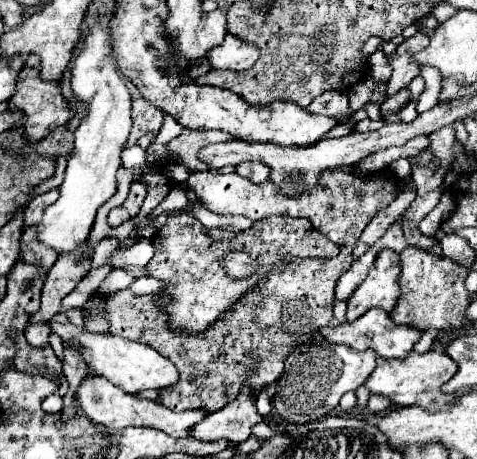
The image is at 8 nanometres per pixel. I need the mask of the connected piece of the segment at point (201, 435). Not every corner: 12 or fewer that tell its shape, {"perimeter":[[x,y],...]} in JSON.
{"perimeter":[[243,389],[197,423],[191,437],[241,443],[263,417]]}

